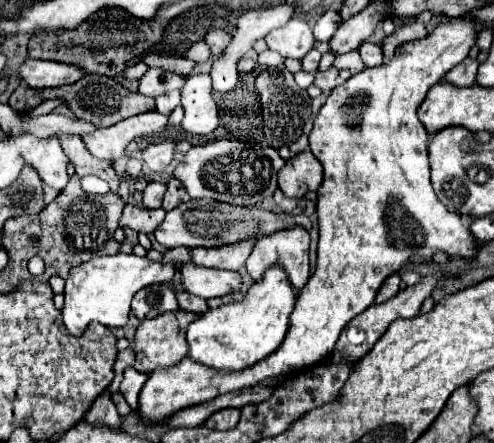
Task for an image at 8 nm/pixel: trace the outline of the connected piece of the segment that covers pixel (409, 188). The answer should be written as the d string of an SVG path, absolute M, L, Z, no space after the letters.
M468 16L456 22L444 22L438 24L438 28L428 38L398 46L398 52L392 60L386 60L376 68L364 68L330 92L310 132L310 150L324 168L324 182L318 188L316 202L318 260L314 274L296 298L296 306L290 316L290 328L286 340L282 342L282 348L278 348L270 360L262 360L262 364L254 364L254 368L246 368L246 372L214 372L214 368L206 368L206 364L196 364L196 360L190 360L190 356L182 358L176 366L154 370L140 392L138 412L144 420L162 422L186 406L202 404L228 392L252 388L268 378L286 376L296 368L306 368L322 362L332 354L346 324L354 316L362 314L368 306L372 306L378 288L390 274L400 272L410 264L416 266L430 262L434 250L458 254L462 258L474 256L476 244L470 230L464 228L462 218L450 212L432 190L428 166L428 132L418 120L418 108L430 86L440 82L446 72L460 64L474 44L476 24Z

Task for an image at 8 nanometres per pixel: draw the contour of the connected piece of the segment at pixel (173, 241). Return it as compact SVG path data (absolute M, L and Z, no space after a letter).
M210 198L202 200L190 200L186 204L176 206L170 210L164 218L164 222L156 228L154 238L164 246L164 248L174 248L174 246L186 246L186 248L212 248L212 246L224 246L224 244L234 244L252 236L268 236L272 232L292 228L296 224L302 224L306 230L310 230L310 220L306 216L294 216L294 214L272 214L268 210L258 210L258 208L242 208L242 206L230 206L224 202L216 202Z

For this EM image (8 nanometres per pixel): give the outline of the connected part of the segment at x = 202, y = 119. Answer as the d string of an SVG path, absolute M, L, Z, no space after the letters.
M192 74L186 78L182 88L182 108L182 128L186 132L210 134L218 126L218 106L212 98L210 74Z

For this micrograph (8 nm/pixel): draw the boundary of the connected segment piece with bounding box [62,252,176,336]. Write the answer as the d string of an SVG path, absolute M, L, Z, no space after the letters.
M124 252L78 264L78 266L70 268L70 276L66 278L66 288L64 288L66 302L62 308L64 326L74 336L76 336L76 332L82 332L90 322L100 322L108 328L114 328L114 326L122 328L128 322L132 296L150 284L170 282L174 272L176 272L174 262L162 264L162 262L154 262L146 256L140 258L140 256L124 254Z

